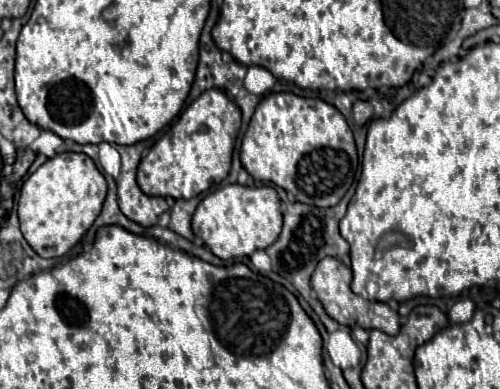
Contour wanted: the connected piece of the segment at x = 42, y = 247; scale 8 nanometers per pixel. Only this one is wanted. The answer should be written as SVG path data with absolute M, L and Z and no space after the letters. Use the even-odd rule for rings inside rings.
M58 153L30 173L18 199L20 231L40 257L62 257L90 229L106 199L106 179L86 153Z

